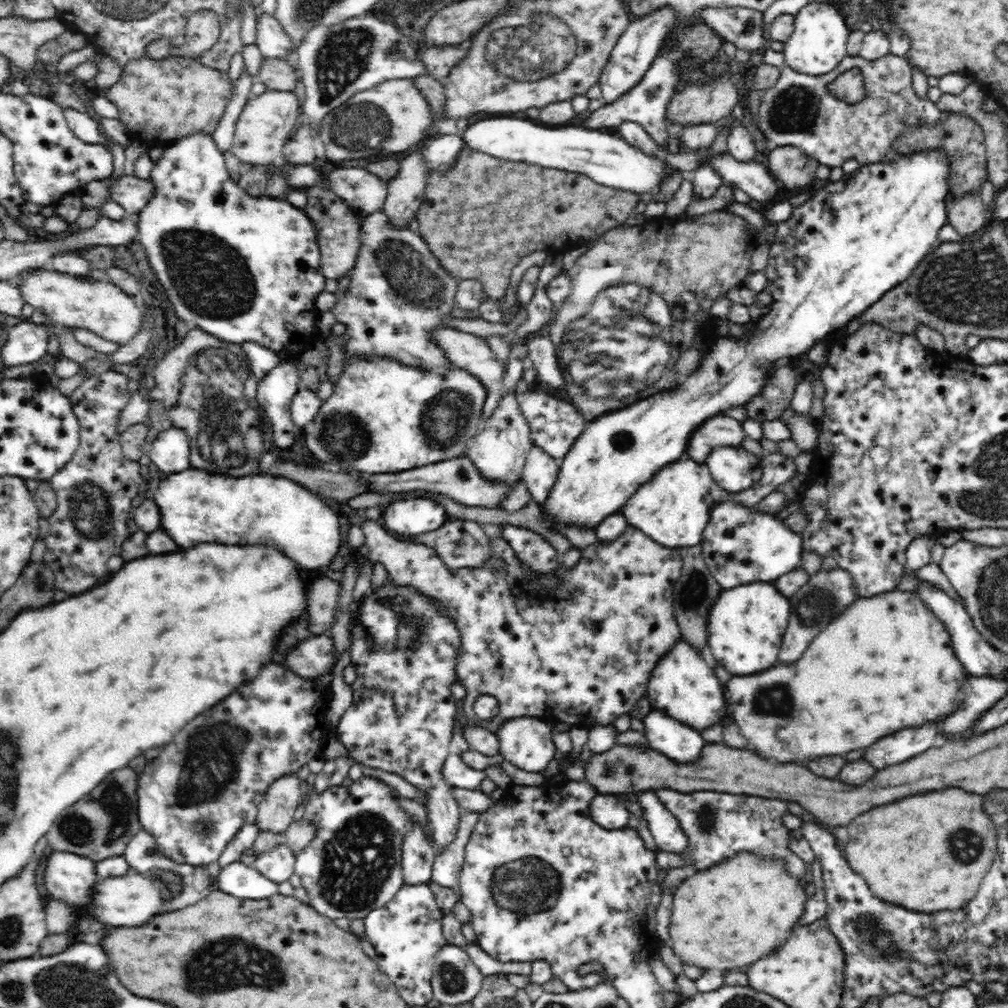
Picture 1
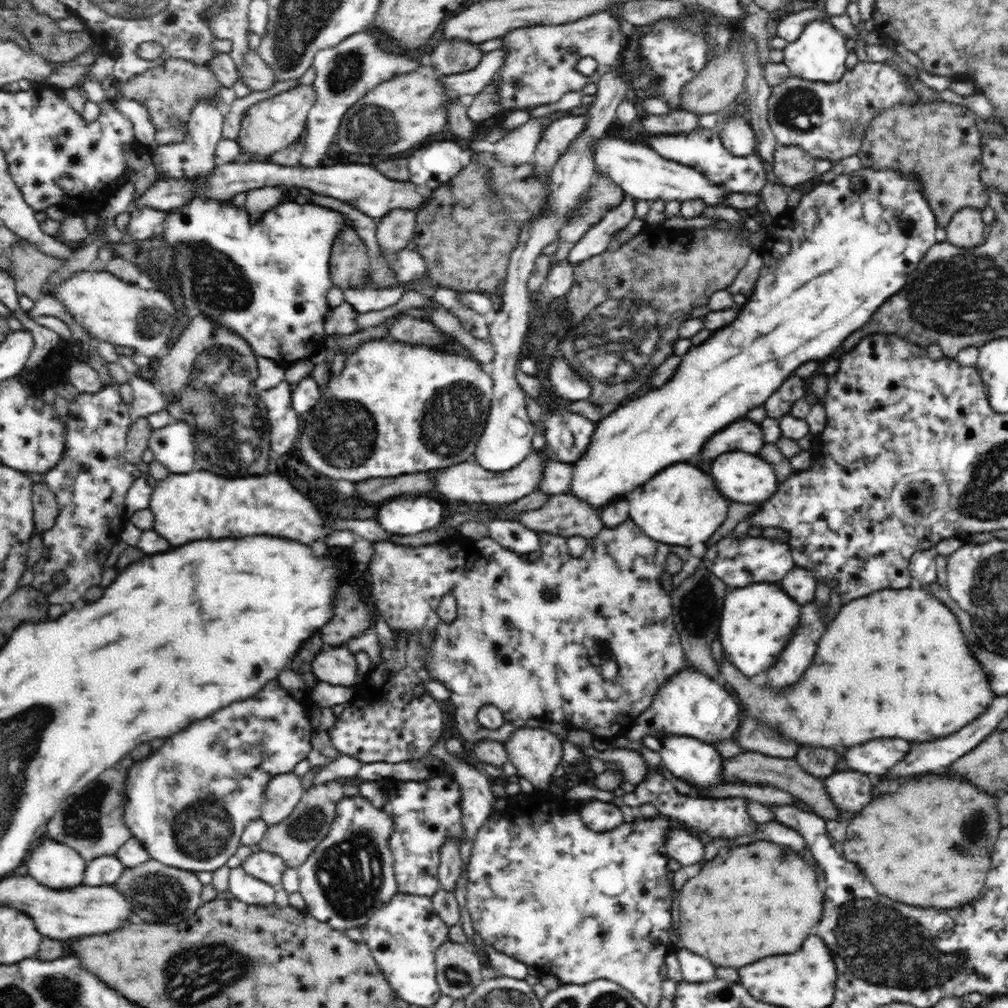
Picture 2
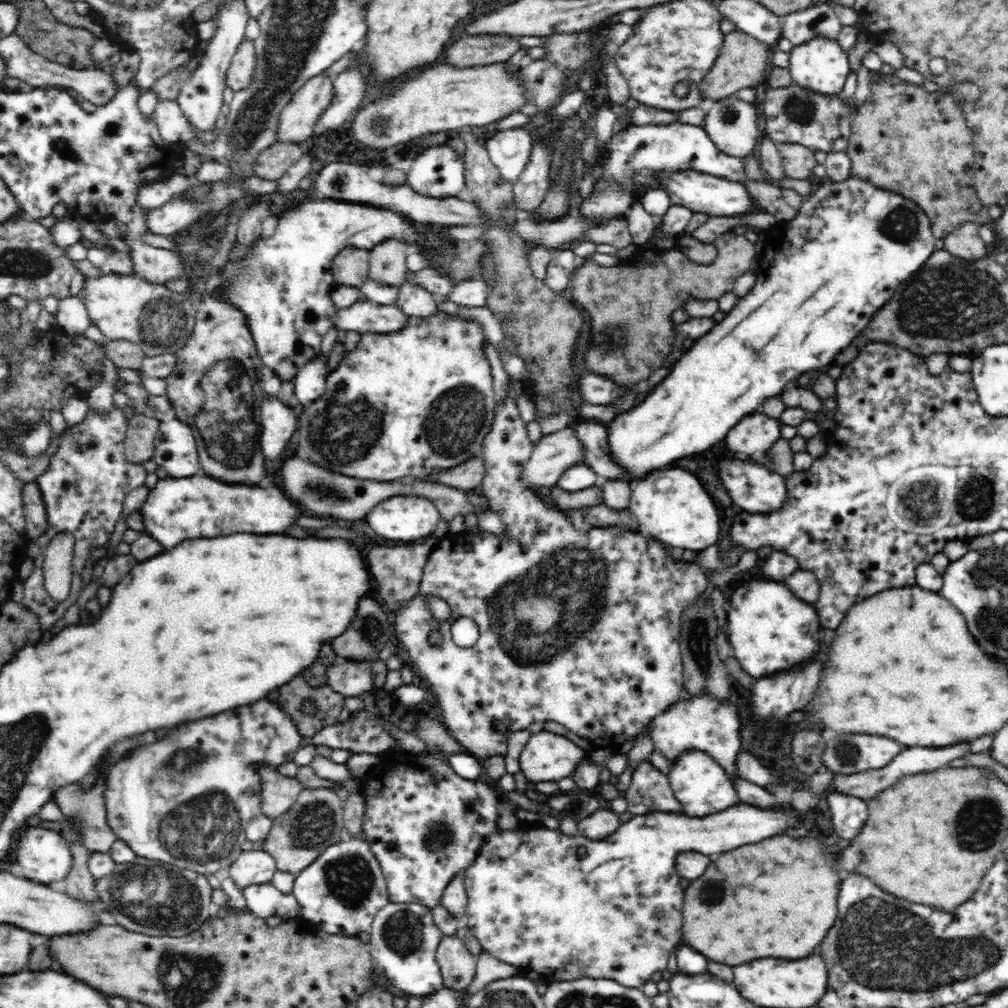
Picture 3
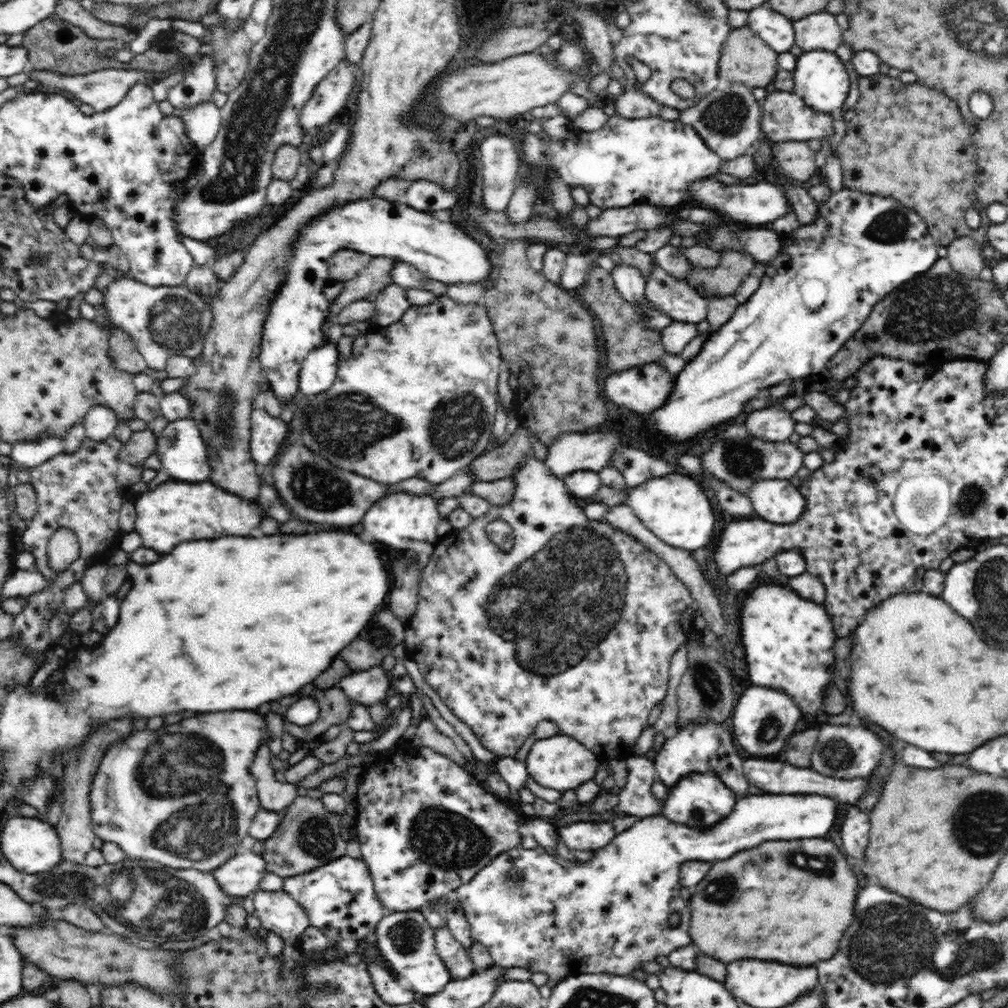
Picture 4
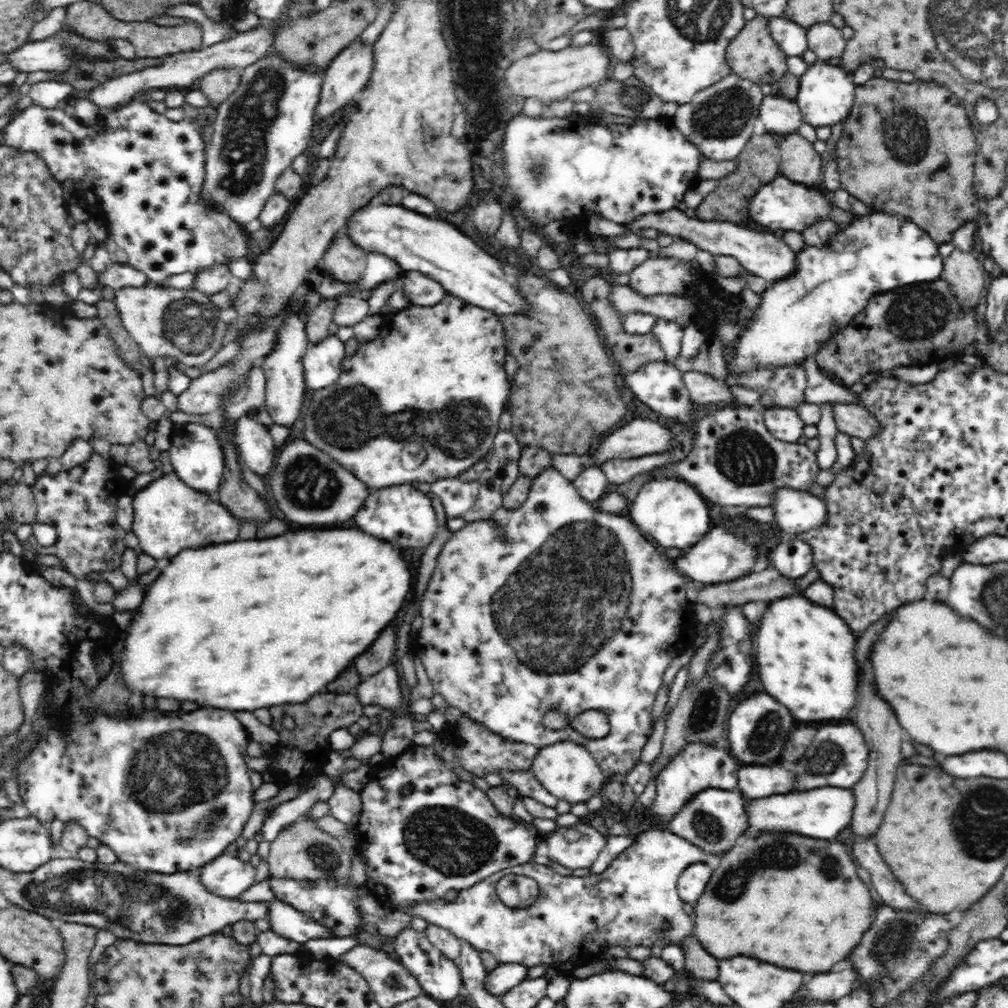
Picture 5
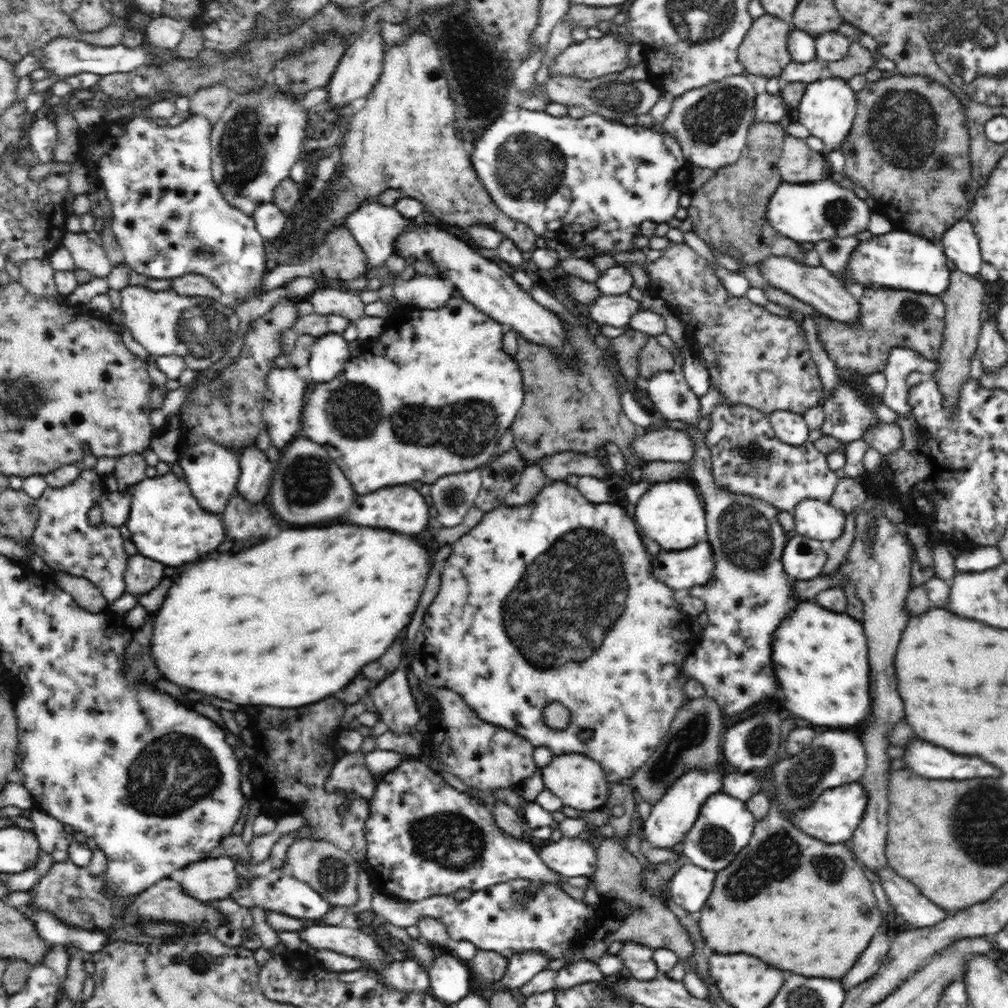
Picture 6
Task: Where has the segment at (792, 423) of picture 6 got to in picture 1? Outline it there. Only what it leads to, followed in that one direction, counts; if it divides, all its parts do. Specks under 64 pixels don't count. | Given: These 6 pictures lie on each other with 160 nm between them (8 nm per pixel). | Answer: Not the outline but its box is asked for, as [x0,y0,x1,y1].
[686,415,746,463]

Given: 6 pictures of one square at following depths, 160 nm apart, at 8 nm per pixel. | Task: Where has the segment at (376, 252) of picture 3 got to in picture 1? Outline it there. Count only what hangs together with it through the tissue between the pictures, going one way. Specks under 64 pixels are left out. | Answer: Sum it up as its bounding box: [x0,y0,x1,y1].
[383,148,429,229]

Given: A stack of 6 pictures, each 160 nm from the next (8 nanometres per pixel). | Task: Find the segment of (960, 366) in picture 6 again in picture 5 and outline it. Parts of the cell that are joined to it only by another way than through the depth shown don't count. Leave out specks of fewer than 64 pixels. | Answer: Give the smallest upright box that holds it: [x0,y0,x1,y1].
[942,249,988,308]

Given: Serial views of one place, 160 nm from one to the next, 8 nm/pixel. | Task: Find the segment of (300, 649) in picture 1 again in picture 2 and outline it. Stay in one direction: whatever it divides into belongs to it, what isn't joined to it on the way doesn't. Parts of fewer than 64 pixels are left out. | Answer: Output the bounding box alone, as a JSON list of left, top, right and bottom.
[311,646,358,687]

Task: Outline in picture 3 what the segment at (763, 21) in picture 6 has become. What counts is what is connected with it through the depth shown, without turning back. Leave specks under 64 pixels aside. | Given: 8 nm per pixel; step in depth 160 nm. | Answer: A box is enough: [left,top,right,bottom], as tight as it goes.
[699,30,768,101]

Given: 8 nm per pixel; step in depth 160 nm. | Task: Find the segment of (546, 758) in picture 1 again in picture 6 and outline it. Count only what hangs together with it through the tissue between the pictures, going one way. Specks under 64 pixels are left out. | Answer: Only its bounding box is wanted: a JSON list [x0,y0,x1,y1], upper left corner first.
[542,754,610,811]

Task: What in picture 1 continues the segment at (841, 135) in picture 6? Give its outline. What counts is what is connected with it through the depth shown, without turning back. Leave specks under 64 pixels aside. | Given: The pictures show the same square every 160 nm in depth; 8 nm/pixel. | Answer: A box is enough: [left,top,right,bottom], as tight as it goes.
[783,1,848,77]

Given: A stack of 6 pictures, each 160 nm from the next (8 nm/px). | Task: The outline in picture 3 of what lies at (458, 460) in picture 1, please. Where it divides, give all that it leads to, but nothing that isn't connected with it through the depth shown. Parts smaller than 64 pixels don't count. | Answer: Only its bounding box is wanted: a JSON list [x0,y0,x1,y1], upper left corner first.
[523,427,584,488]

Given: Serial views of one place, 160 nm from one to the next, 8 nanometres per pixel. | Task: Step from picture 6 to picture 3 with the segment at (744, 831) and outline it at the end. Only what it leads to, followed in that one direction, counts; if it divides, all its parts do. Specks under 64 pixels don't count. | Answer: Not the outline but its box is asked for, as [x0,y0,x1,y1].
[667,751,741,818]

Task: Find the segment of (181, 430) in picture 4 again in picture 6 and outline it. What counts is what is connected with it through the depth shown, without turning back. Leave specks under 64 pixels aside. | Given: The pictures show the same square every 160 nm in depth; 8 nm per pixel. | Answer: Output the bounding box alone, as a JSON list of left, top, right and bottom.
[178,439,241,516]

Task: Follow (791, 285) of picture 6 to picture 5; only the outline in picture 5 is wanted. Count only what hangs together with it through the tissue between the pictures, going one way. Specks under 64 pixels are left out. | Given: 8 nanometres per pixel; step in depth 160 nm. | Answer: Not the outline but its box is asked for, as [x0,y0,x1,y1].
[627,208,796,282]

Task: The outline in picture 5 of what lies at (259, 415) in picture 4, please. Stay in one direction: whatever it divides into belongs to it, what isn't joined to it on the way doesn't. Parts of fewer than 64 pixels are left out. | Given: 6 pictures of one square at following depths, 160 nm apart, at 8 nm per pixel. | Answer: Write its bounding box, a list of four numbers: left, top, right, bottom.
[233,415,276,478]

